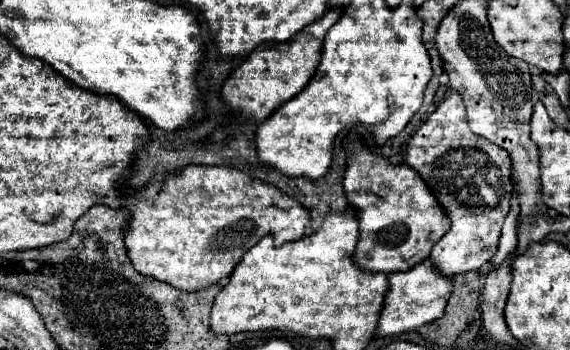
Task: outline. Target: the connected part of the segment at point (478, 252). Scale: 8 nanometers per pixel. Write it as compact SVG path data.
M457 92L443 100L443 104L439 104L439 108L411 138L405 164L413 166L413 170L421 174L451 220L449 232L431 252L431 260L439 266L441 274L455 276L479 270L487 264L497 252L501 226L511 206L509 198L513 186L509 178L509 154L469 130L465 106Z

